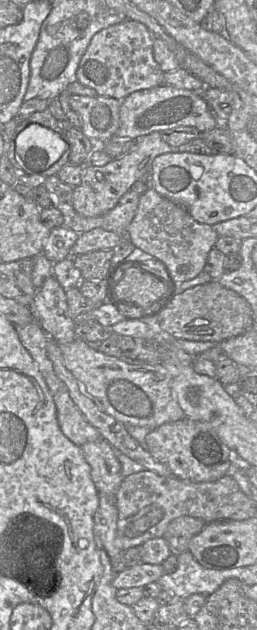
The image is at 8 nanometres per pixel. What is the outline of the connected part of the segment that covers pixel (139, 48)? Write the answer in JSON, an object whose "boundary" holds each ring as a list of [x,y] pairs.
{"boundary":[[[129,20],[124,23],[116,24],[113,26],[110,26],[100,32],[98,32],[91,40],[86,52],[81,58],[81,61],[79,63],[79,67],[77,69],[77,81],[80,82],[81,84],[88,86],[90,88],[93,88],[98,95],[103,96],[103,97],[110,97],[110,98],[115,98],[117,100],[123,100],[125,97],[130,95],[133,92],[140,91],[140,90],[146,90],[146,89],[151,89],[155,88],[163,83],[163,77],[164,77],[164,72],[160,68],[159,64],[156,62],[155,57],[154,57],[154,36],[152,33],[149,31],[149,29],[142,23],[138,21],[133,21]]]}

